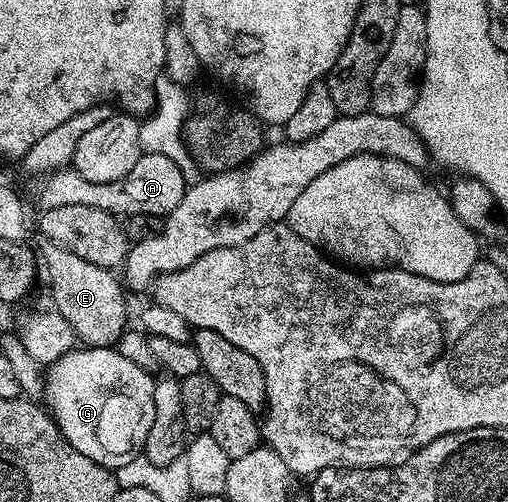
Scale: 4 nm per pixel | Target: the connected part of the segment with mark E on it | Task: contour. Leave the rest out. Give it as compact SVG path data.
M47 243L47 244L44 244L44 246L45 247L43 249L43 253L41 249L41 261L42 261L42 264L43 264L43 261L45 264L47 264L47 281L49 284L51 284L52 303L50 304L53 306L53 309L56 312L63 315L65 319L69 321L69 326L71 326L71 328L75 332L76 338L78 338L78 340L82 342L84 346L90 347L92 349L110 349L112 347L118 346L119 339L120 337L123 336L125 330L128 328L128 325L127 325L127 301L125 298L123 298L124 286L121 284L121 281L120 281L121 286L119 286L119 281L117 278L115 278L116 274L112 272L112 270L110 269L102 269L101 267L97 267L93 263L87 262L86 259L80 259L79 256L73 255L69 251L65 251L64 249L62 249L61 247L57 247L56 245Z

